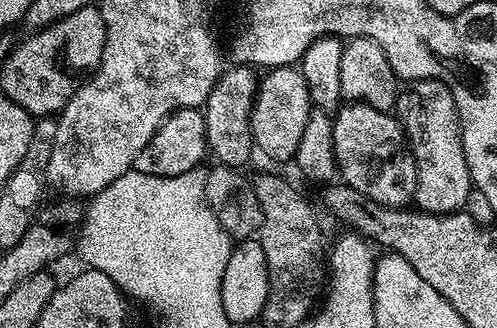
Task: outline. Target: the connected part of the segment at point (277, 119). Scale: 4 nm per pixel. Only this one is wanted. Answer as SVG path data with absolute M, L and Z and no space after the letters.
M296 66L274 67L260 76L257 100L253 102L251 127L253 141L258 152L269 159L289 159L296 156L299 139L307 126L311 110L307 81Z

